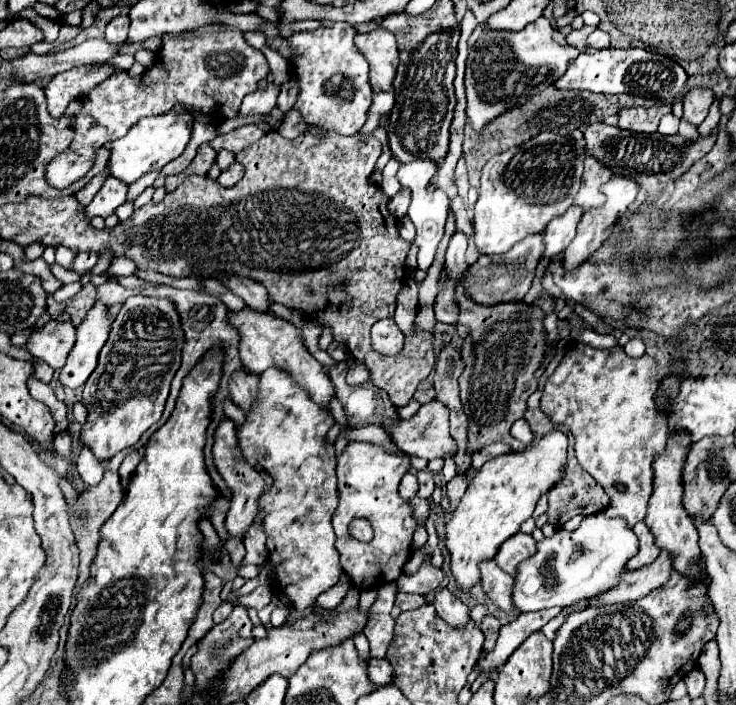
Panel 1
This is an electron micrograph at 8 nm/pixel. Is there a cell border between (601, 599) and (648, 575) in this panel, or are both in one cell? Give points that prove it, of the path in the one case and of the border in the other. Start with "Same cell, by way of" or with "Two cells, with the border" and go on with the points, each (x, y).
Same cell, by way of (628, 592)

